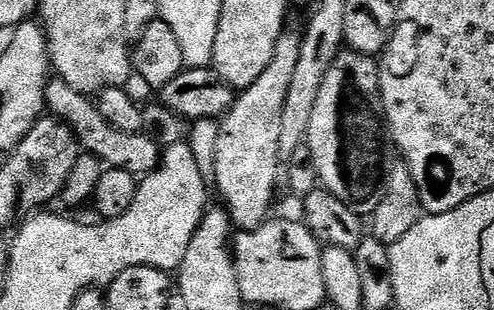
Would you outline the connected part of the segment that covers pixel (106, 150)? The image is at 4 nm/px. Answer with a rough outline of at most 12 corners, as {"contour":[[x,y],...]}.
{"contour":[[57,78],[46,85],[51,117],[106,168],[135,178],[158,166],[160,147],[116,130],[97,103]]}

